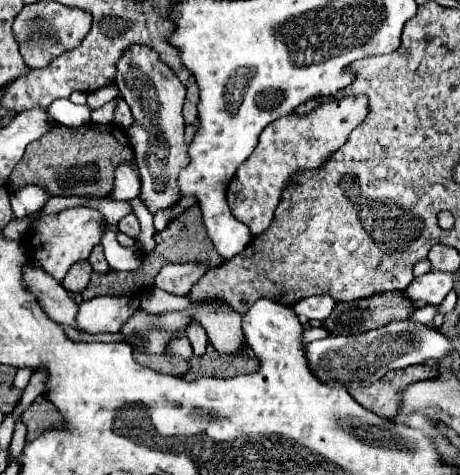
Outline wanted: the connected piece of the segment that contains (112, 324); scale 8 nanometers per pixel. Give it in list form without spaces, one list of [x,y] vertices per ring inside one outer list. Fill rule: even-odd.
[[[98,296],[80,304],[78,324],[88,334],[120,332],[122,324],[139,308],[139,296]]]

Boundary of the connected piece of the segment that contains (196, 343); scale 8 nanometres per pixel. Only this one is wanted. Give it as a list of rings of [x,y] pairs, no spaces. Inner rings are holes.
[[[192,322],[184,334],[188,336],[194,354],[196,354],[196,356],[202,356],[202,354],[206,352],[206,334],[204,334],[204,330],[200,328],[200,324]]]

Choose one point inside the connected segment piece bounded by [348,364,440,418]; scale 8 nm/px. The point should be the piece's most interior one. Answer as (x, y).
(384, 397)

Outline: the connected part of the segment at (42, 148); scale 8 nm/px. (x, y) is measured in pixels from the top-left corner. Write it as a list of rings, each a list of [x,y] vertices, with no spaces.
[[[62,124],[52,126],[52,130],[36,142],[26,146],[24,158],[16,164],[8,178],[10,190],[20,190],[22,186],[34,184],[48,190],[52,196],[96,196],[104,198],[110,194],[114,184],[114,168],[132,158],[132,148],[126,134],[114,124],[90,124],[80,128],[68,128]]]

